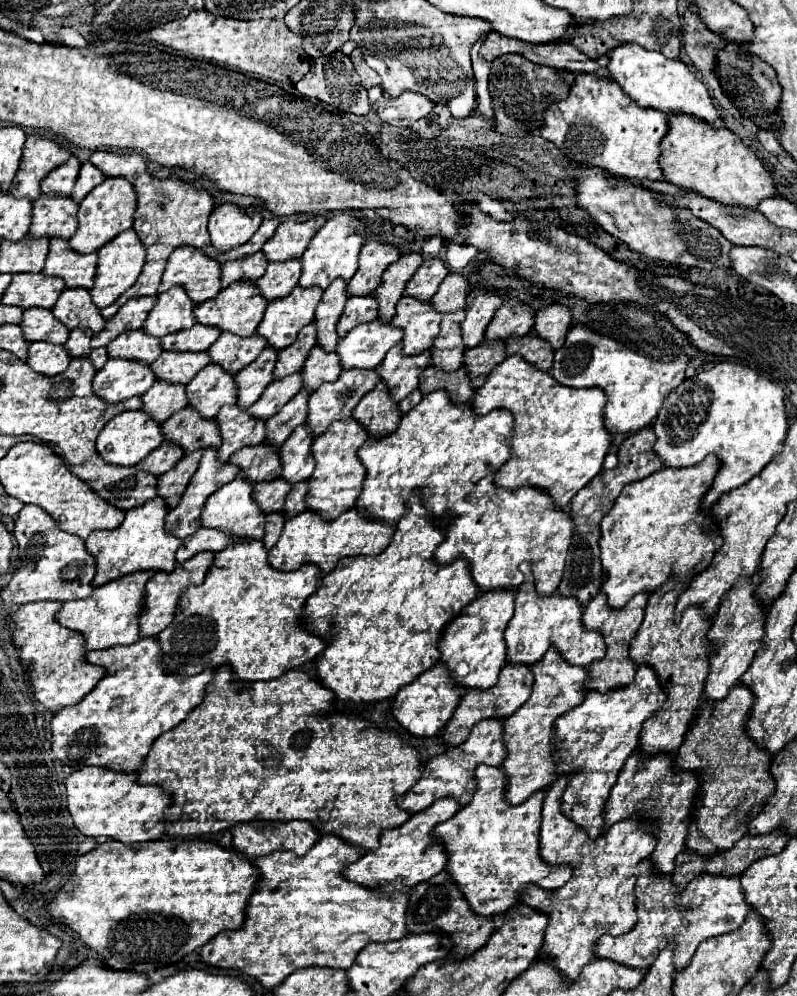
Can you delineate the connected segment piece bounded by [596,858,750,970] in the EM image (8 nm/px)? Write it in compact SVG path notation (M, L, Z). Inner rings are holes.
M650 858L642 862L642 870L640 880L636 882L636 926L622 936L602 936L596 946L596 956L610 958L632 968L650 968L664 946L668 946L668 942L676 942L674 966L676 970L682 970L702 940L736 930L750 910L740 876L700 874L680 892L670 876L660 874L652 866Z

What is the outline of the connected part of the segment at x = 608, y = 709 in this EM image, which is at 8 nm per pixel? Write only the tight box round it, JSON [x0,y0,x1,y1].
[556,664,668,838]

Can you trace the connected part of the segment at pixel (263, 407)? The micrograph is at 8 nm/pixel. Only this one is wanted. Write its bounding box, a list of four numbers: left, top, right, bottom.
[248,370,302,418]

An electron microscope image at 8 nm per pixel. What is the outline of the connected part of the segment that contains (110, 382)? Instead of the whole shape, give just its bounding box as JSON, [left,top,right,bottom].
[94,358,156,402]

